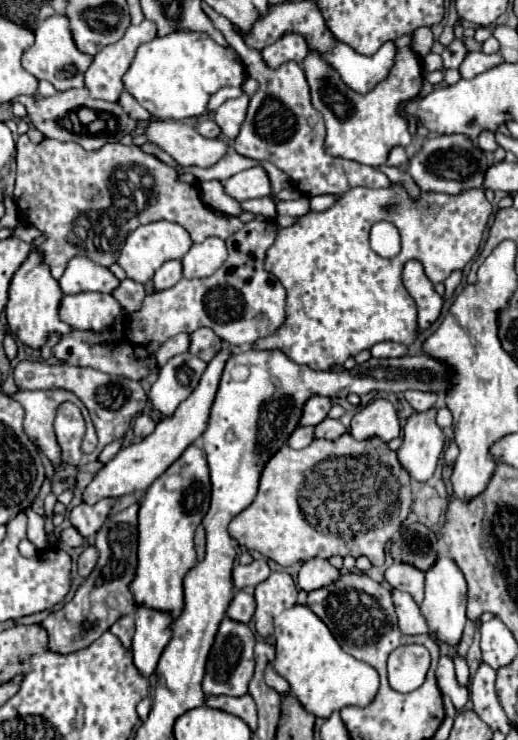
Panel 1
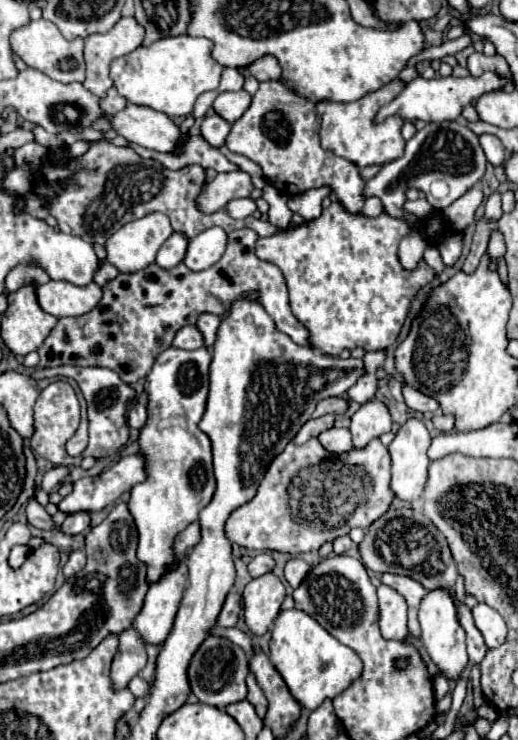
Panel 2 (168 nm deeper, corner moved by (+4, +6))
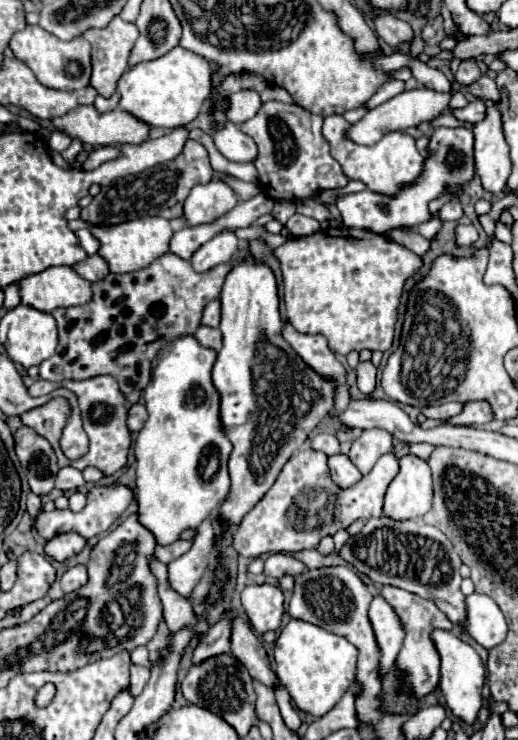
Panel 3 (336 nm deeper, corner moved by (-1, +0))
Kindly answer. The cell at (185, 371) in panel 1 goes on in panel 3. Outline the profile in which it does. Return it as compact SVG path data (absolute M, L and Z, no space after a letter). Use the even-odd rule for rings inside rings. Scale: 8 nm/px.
M194 336L176 338L172 344L160 350L152 370L152 380L144 390L150 418L148 424L144 424L144 428L138 432L134 446L138 462L134 494L138 502L138 520L154 534L158 546L176 542L184 530L196 530L208 516L212 516L212 512L218 510L230 488L226 462L232 444L220 428L220 396L210 378L214 360L216 352L202 348Z

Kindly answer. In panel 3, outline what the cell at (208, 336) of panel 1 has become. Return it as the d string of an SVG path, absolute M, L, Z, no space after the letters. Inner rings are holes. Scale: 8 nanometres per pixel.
M212 300L212 302L204 308L202 324L204 324L204 326L210 326L210 328L218 328L218 324L220 324L220 302L218 302L218 300Z

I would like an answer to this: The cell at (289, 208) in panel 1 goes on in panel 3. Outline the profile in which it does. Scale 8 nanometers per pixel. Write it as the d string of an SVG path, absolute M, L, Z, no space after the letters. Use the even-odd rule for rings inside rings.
M436 128L430 144L428 144L428 156L422 164L422 172L412 184L406 184L400 188L398 194L388 196L372 190L362 190L356 194L340 194L336 196L336 206L342 214L346 228L360 228L360 230L372 230L378 234L384 234L388 230L408 230L412 226L418 226L426 220L430 220L428 202L442 198L446 192L450 192L454 198L458 198L464 190L464 184L470 184L474 178L474 134L468 128Z

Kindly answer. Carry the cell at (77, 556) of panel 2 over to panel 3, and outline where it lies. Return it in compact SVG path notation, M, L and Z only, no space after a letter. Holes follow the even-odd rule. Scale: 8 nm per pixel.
M78 564L78 566L72 566L72 568L68 568L64 572L64 576L60 578L60 586L62 586L64 594L68 594L68 592L74 592L76 588L80 588L86 580L88 580L86 566L84 564Z

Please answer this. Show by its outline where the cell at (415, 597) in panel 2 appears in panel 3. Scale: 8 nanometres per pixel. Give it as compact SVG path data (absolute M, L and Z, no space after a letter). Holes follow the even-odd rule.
M384 586L382 596L396 608L396 612L400 612L400 618L406 624L406 638L404 638L404 646L400 650L400 656L396 658L396 664L398 664L398 668L402 672L406 672L408 684L412 686L414 694L418 698L426 696L428 692L436 690L438 680L440 680L440 656L438 656L438 652L436 652L436 648L434 648L432 640L430 640L430 632L432 632L432 628L448 628L448 630L452 630L452 622L444 616L444 612L440 612L436 608L436 604L432 604L432 600L420 598L418 594L406 592L402 588Z

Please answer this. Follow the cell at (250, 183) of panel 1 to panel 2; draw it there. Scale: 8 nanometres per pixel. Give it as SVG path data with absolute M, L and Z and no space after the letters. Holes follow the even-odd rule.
M247 172L217 174L211 182L203 186L195 204L197 204L197 210L205 214L213 214L213 212L225 210L227 202L235 198L249 198L251 190L253 190L253 182Z

